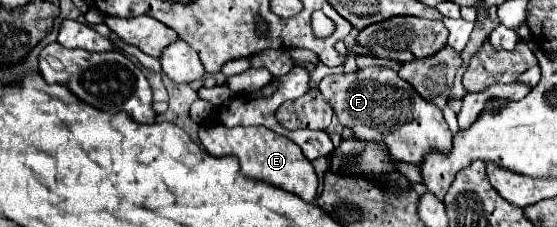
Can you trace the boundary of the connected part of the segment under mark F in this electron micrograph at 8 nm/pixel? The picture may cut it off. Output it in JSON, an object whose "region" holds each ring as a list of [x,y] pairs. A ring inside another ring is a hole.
{"region":[[[368,67],[356,73],[328,75],[320,81],[320,91],[344,127],[358,139],[386,143],[390,155],[400,161],[420,165],[426,153],[450,153],[452,133],[442,111],[432,103],[426,103],[410,83],[400,79],[398,73],[388,67]]]}

